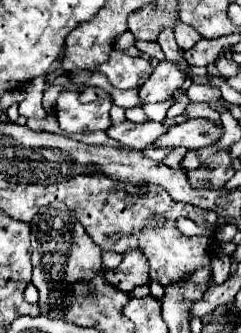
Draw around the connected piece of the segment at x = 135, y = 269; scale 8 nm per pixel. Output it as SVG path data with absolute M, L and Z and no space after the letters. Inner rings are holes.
M129 250L123 254L123 262L115 270L107 270L105 278L113 286L131 292L135 286L149 284L149 262L143 252Z

